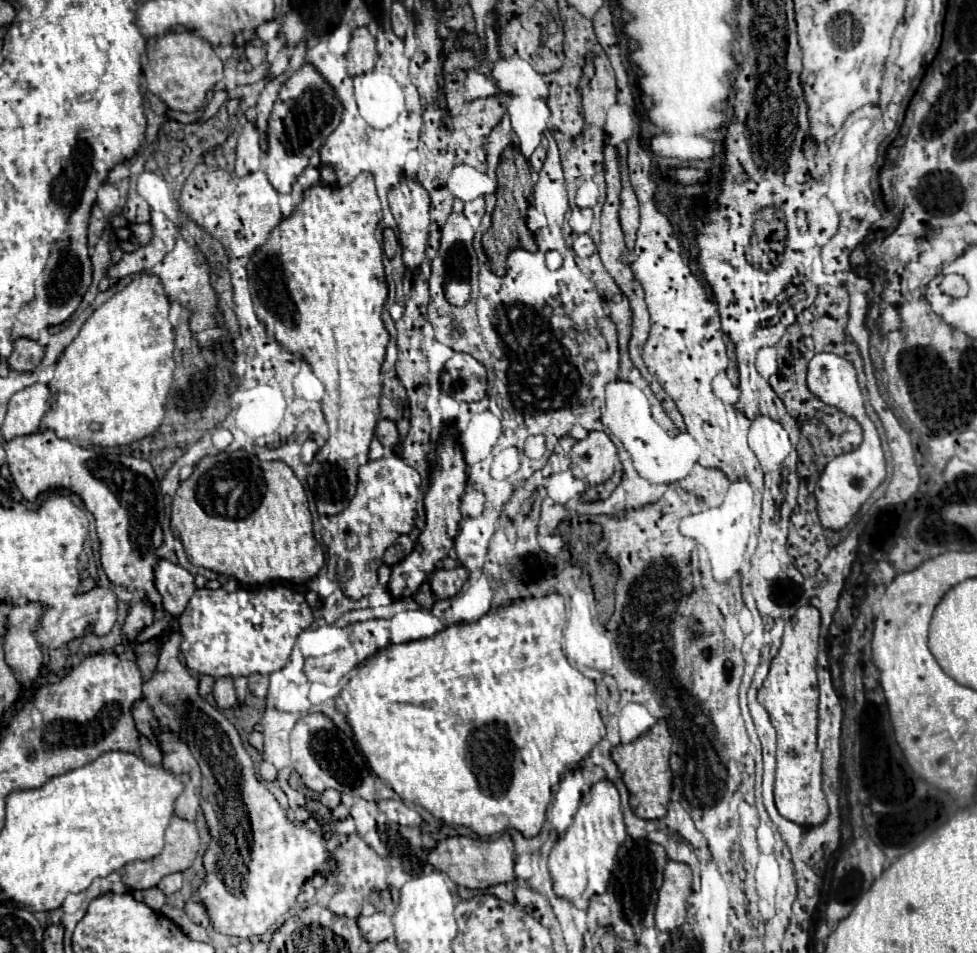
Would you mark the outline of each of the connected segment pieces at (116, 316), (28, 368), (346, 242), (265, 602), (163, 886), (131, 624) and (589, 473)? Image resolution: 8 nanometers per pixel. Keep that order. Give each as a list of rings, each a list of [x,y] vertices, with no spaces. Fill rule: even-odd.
[[[154,274],[134,278],[124,290],[116,292],[108,302],[96,308],[56,364],[52,384],[48,384],[54,406],[42,418],[40,430],[54,430],[58,438],[70,440],[82,448],[126,446],[152,434],[162,424],[166,394],[174,372],[172,352],[176,332],[168,322],[168,310],[168,296],[160,278]]]
[[[18,338],[14,342],[14,350],[8,358],[10,370],[16,372],[32,372],[44,356],[44,346],[40,346],[36,340],[30,338]]]
[[[364,172],[360,176],[356,176],[348,186],[314,186],[310,192],[304,194],[302,202],[298,204],[296,212],[282,220],[282,224],[272,232],[270,240],[254,252],[252,260],[248,262],[248,280],[250,280],[250,292],[252,292],[252,300],[254,300],[254,308],[256,308],[256,314],[258,318],[266,324],[268,328],[268,334],[272,338],[276,338],[280,344],[284,344],[290,352],[298,352],[304,356],[304,360],[312,366],[314,374],[320,378],[320,382],[326,386],[326,396],[322,400],[322,410],[324,410],[324,416],[326,416],[326,422],[330,426],[330,438],[328,442],[318,450],[318,454],[314,456],[312,464],[310,464],[310,474],[308,474],[308,486],[310,490],[314,492],[316,496],[316,508],[318,508],[318,514],[338,514],[340,510],[344,510],[348,506],[348,502],[352,500],[354,492],[356,492],[356,482],[358,482],[358,468],[368,462],[368,448],[370,448],[370,442],[374,438],[374,430],[376,430],[376,422],[380,418],[380,406],[378,406],[378,400],[380,400],[380,364],[384,360],[384,352],[386,352],[386,344],[390,340],[386,328],[384,328],[384,322],[382,322],[382,310],[384,310],[384,302],[388,298],[388,286],[386,286],[386,278],[384,278],[384,266],[382,266],[382,246],[380,242],[376,240],[376,226],[378,222],[382,220],[382,208],[380,208],[380,200],[376,196],[376,188],[374,188],[374,178],[372,174]],[[322,502],[330,504],[332,508],[322,508]]]
[[[280,584],[254,590],[238,588],[234,592],[224,588],[196,590],[180,616],[186,666],[198,674],[210,674],[212,678],[238,678],[256,672],[272,674],[288,662],[298,634],[306,630],[312,620],[312,608],[306,598]]]
[[[176,872],[176,874],[168,874],[168,876],[164,876],[164,878],[160,880],[158,888],[160,888],[166,896],[170,896],[170,894],[178,892],[178,890],[182,888],[182,874],[180,874],[180,872]]]
[[[144,600],[136,602],[136,604],[130,608],[130,612],[128,612],[126,620],[124,620],[122,638],[124,638],[126,642],[134,642],[136,636],[138,636],[146,626],[150,626],[154,620],[156,620],[154,608],[152,608],[148,602],[144,602]]]
[[[590,432],[586,440],[580,440],[570,450],[570,470],[590,486],[606,482],[618,468],[618,452],[612,440],[604,432]]]

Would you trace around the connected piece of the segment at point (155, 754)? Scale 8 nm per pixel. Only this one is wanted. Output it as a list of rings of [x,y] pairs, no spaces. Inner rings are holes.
[[[140,734],[140,754],[144,756],[144,760],[148,764],[160,764],[162,762],[162,750],[156,744],[152,744],[148,738],[144,738],[142,734]]]

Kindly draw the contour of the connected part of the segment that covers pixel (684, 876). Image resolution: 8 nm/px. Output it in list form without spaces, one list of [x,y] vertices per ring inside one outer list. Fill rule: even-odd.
[[[668,862],[664,868],[664,882],[658,890],[658,904],[656,904],[656,930],[658,932],[674,932],[684,924],[690,894],[692,894],[692,870],[686,864]]]

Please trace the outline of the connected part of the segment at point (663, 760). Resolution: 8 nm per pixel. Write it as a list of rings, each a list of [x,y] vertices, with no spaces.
[[[658,720],[644,736],[630,744],[620,744],[612,748],[612,760],[620,766],[620,774],[630,792],[630,806],[640,818],[662,818],[666,816],[666,806],[670,802],[672,772],[668,766],[672,738],[664,720]]]

